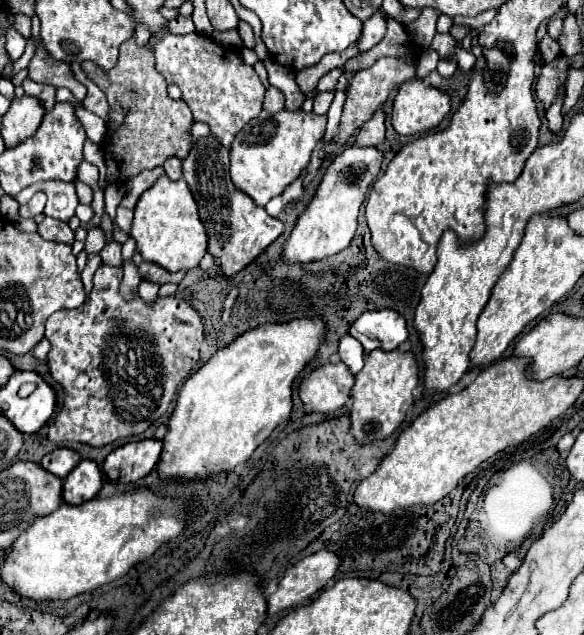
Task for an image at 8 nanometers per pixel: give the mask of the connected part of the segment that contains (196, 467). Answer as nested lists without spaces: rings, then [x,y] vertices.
[[[324,317],[292,319],[280,325],[266,323],[242,333],[228,347],[216,351],[182,385],[164,443],[160,439],[124,443],[106,457],[102,469],[118,469],[120,477],[116,483],[136,483],[158,461],[158,471],[166,481],[200,479],[220,471],[232,471],[238,463],[250,459],[254,449],[270,437],[276,425],[290,417],[294,381],[316,359],[326,335]]]

